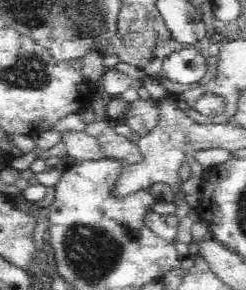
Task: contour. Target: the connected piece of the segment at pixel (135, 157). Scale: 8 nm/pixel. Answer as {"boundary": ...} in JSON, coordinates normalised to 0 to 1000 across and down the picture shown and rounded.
{"boundary":[[[423,410],[415,417],[382,414],[374,424],[350,428],[337,448],[394,479],[419,534],[512,552],[524,566],[573,552],[565,507],[516,486],[508,472],[480,466]]]}

